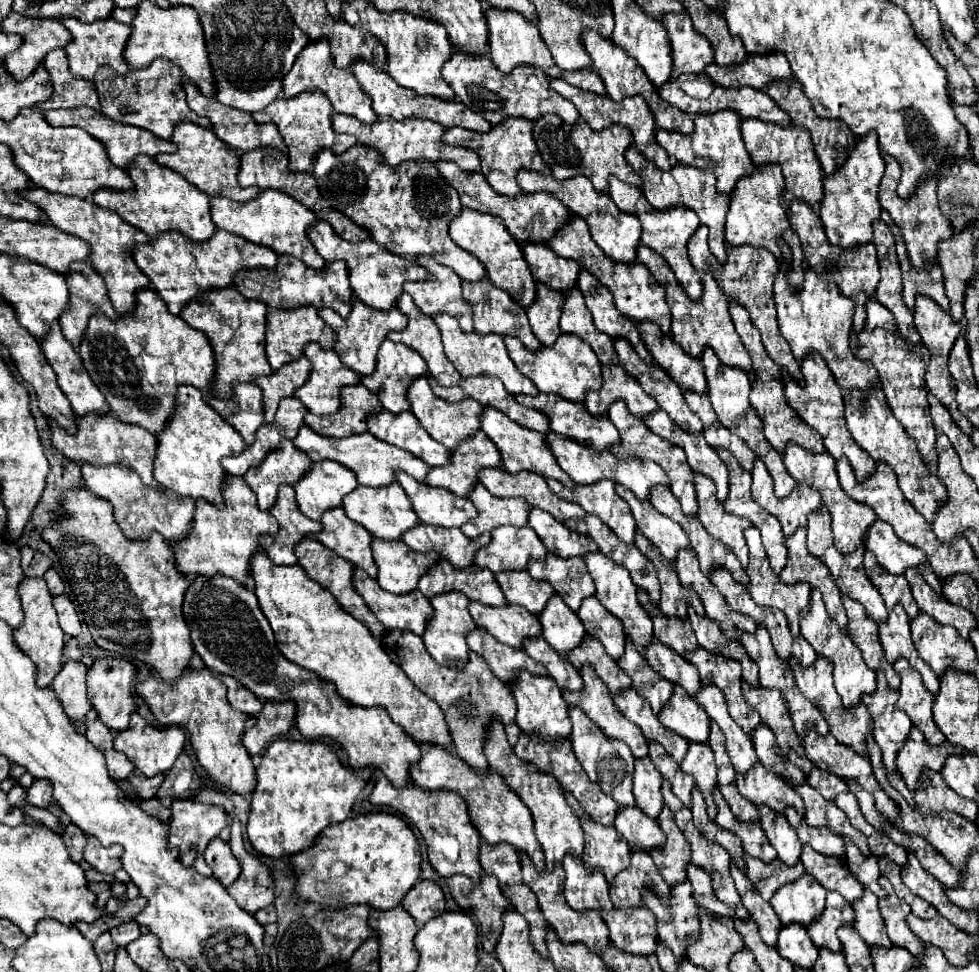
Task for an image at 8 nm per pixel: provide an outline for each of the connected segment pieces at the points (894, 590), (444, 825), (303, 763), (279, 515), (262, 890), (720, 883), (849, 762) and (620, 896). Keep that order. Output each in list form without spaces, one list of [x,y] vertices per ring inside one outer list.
[[[865,551],[865,571],[869,575],[869,579],[873,581],[873,585],[877,587],[879,593],[885,595],[887,599],[887,609],[893,609],[895,603],[901,603],[909,615],[909,619],[913,619],[919,609],[917,609],[917,603],[913,601],[913,595],[911,595],[911,589],[909,589],[909,583],[907,579],[901,575],[893,575],[893,573],[885,573],[885,569],[881,569],[881,565],[877,565],[877,559],[873,557],[873,553]]]
[[[377,771],[375,773],[375,787],[369,795],[369,801],[373,805],[385,805],[391,807],[395,811],[399,811],[401,815],[405,815],[407,819],[411,819],[411,823],[421,831],[425,845],[427,845],[427,853],[429,853],[429,863],[433,865],[433,869],[443,875],[443,877],[451,877],[451,875],[467,875],[471,881],[479,883],[483,869],[479,865],[479,833],[473,827],[473,823],[469,821],[467,815],[467,805],[465,801],[461,801],[461,797],[457,797],[457,793],[425,793],[425,789],[409,783],[401,789],[393,787],[391,781]]]
[[[277,739],[265,749],[257,769],[257,787],[247,819],[249,843],[271,859],[311,849],[325,827],[349,817],[363,787],[365,781],[345,769],[327,743]]]
[[[281,485],[277,501],[269,513],[277,519],[279,531],[273,537],[261,535],[261,549],[267,551],[275,565],[297,565],[297,557],[293,553],[295,543],[299,543],[307,533],[317,533],[321,525],[299,511],[291,485]]]
[[[233,819],[231,823],[231,839],[229,839],[233,855],[241,863],[241,875],[239,879],[227,887],[229,895],[237,901],[241,909],[247,913],[255,913],[259,909],[265,909],[275,901],[275,887],[269,869],[243,847],[243,833],[239,819]]]
[[[663,781],[661,793],[663,793],[665,805],[673,811],[679,829],[685,833],[691,845],[691,861],[703,867],[711,875],[717,897],[725,901],[727,905],[741,903],[741,897],[733,885],[733,877],[729,871],[731,869],[729,853],[725,853],[725,849],[721,849],[721,845],[717,845],[715,841],[709,841],[703,833],[699,833],[699,829],[693,825],[691,811],[685,809],[685,805],[677,801],[677,797],[673,797],[673,791],[669,789],[669,781]]]
[[[807,729],[807,731],[805,731],[805,739],[803,739],[803,743],[805,743],[805,755],[809,757],[809,761],[813,761],[815,767],[819,767],[819,769],[823,769],[823,771],[831,771],[831,773],[835,773],[835,775],[839,775],[839,777],[843,777],[843,779],[849,779],[849,777],[855,779],[865,791],[869,791],[869,793],[873,795],[873,799],[875,799],[875,807],[877,807],[877,811],[881,811],[881,813],[885,815],[885,819],[893,821],[893,819],[897,817],[897,813],[899,813],[897,803],[891,801],[891,799],[887,797],[887,793],[879,787],[879,783],[877,783],[877,779],[875,779],[875,775],[873,775],[871,763],[869,763],[867,759],[857,757],[857,753],[853,753],[853,749],[849,749],[847,745],[837,743],[837,739],[831,737],[831,733],[827,733],[827,735],[819,735],[817,731]]]
[[[631,849],[629,869],[621,871],[609,885],[613,905],[619,909],[639,907],[643,887],[655,889],[655,893],[663,899],[669,897],[669,883],[665,883],[665,879],[657,873],[649,853],[637,853],[637,849]]]

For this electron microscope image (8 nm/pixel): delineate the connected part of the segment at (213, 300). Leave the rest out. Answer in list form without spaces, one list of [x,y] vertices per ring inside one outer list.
[[[235,287],[217,289],[215,293],[201,293],[185,305],[181,317],[193,329],[199,329],[207,335],[217,365],[217,377],[213,377],[215,397],[227,399],[233,395],[233,381],[253,381],[255,377],[269,377],[273,373],[265,357],[265,317],[267,307],[261,301],[249,301],[241,297]]]

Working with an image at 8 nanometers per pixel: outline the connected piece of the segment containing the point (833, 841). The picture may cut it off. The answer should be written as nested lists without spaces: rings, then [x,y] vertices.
[[[785,809],[785,817],[795,827],[801,843],[809,843],[817,853],[829,855],[829,857],[845,857],[845,845],[843,837],[837,837],[831,829],[813,829],[811,825],[805,825],[805,819],[795,809]]]

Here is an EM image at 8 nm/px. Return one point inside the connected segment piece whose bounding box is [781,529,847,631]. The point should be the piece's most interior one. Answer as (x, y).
(801, 566)

